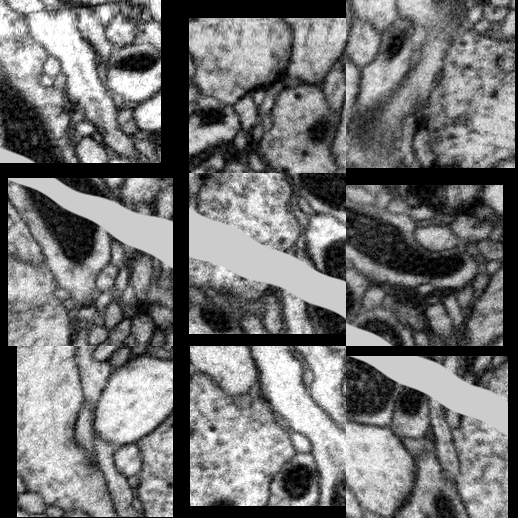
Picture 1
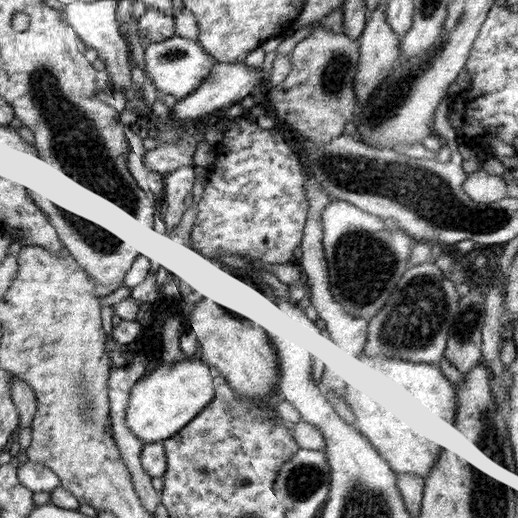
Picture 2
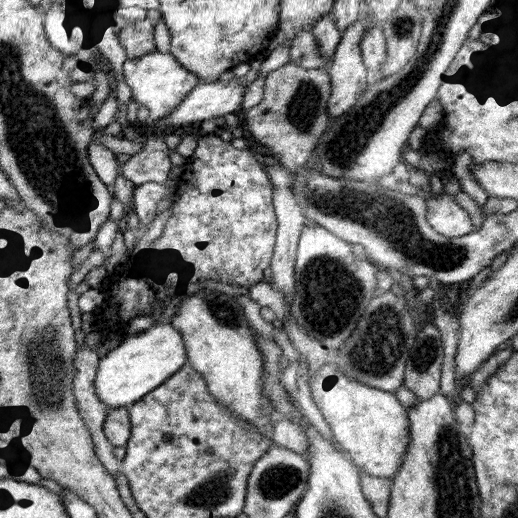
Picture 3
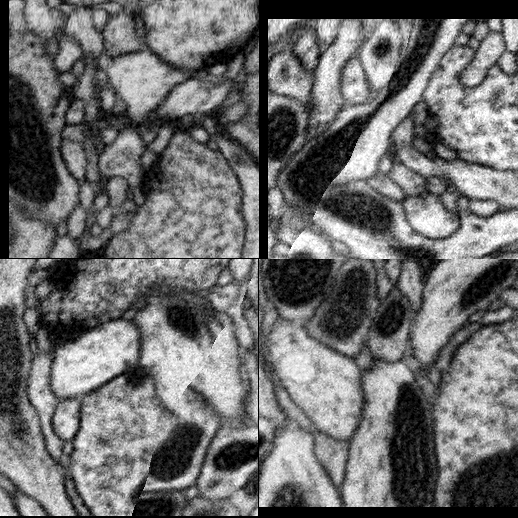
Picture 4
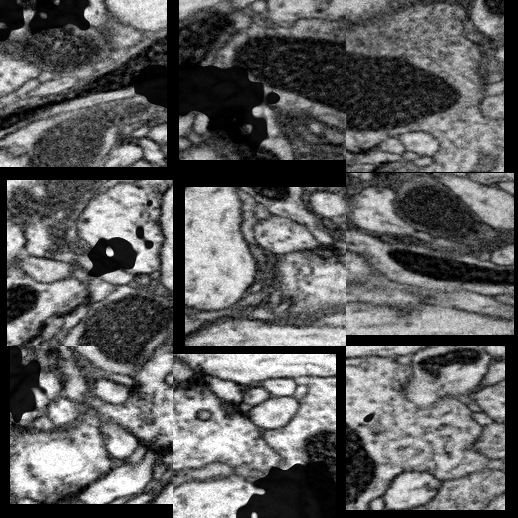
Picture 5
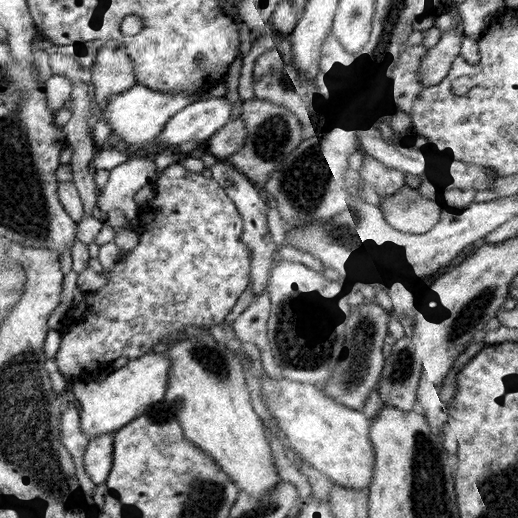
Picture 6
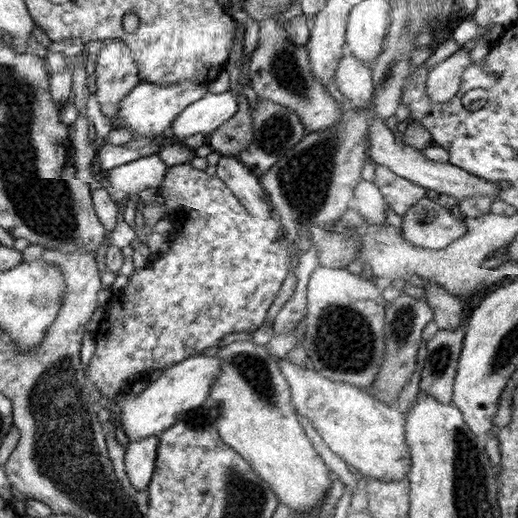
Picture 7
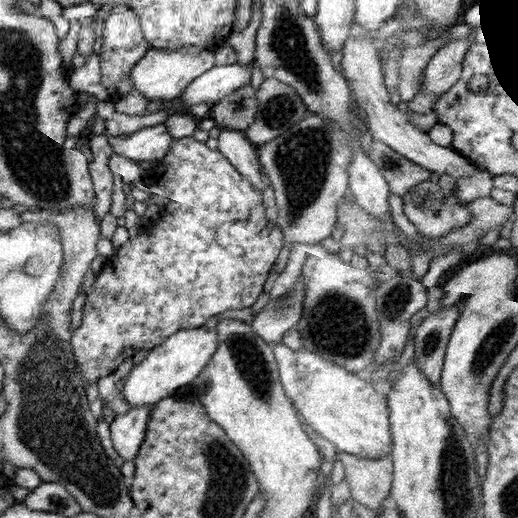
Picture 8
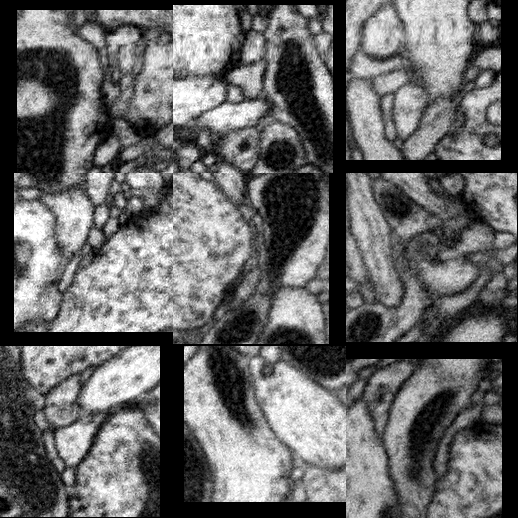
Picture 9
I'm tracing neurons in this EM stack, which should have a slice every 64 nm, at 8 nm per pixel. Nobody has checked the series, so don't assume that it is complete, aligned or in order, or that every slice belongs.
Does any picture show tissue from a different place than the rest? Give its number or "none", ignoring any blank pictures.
5

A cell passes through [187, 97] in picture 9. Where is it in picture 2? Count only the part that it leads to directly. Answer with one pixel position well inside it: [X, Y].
[178, 66]

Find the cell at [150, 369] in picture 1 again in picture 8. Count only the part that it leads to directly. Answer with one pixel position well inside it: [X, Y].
[173, 364]

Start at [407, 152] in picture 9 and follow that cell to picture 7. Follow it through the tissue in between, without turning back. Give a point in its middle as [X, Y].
[444, 82]

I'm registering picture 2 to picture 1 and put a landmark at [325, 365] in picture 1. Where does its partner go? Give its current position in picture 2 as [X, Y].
[347, 330]

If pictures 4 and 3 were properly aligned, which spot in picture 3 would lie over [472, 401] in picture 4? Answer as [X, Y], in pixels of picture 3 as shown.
[510, 427]

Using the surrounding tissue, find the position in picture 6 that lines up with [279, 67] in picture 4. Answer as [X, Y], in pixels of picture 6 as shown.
[265, 71]

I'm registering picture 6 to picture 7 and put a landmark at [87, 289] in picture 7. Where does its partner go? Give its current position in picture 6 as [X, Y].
[52, 280]

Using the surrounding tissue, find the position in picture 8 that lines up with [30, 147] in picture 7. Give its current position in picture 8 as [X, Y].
[32, 113]

